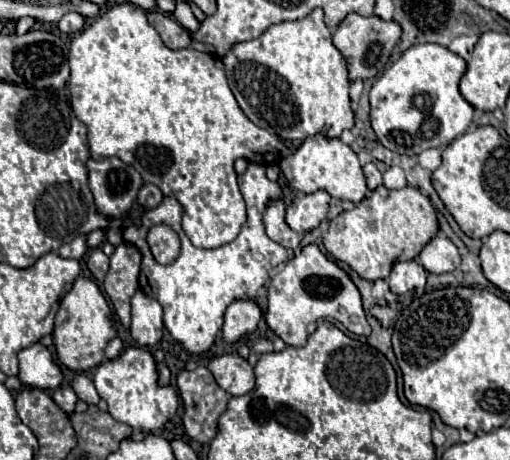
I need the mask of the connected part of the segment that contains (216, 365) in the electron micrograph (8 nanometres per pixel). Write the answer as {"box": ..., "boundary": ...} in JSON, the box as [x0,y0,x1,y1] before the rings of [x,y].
{"box":[209,353,255,397],"boundary":[[[227,353],[211,359],[209,371],[213,373],[217,385],[231,397],[245,395],[255,387],[253,367],[237,353]]]}

